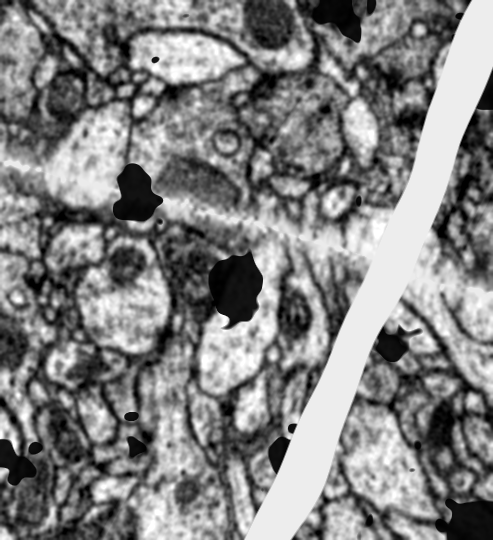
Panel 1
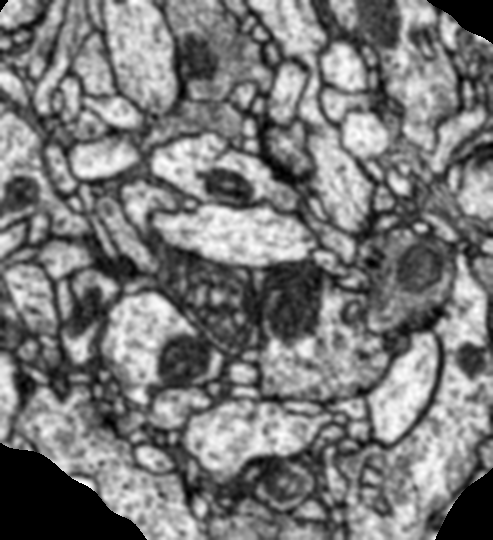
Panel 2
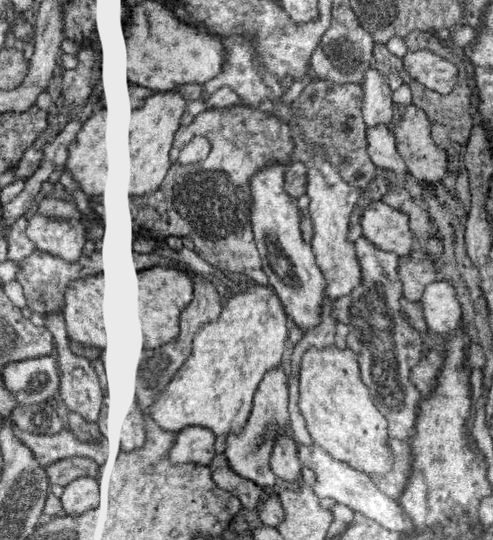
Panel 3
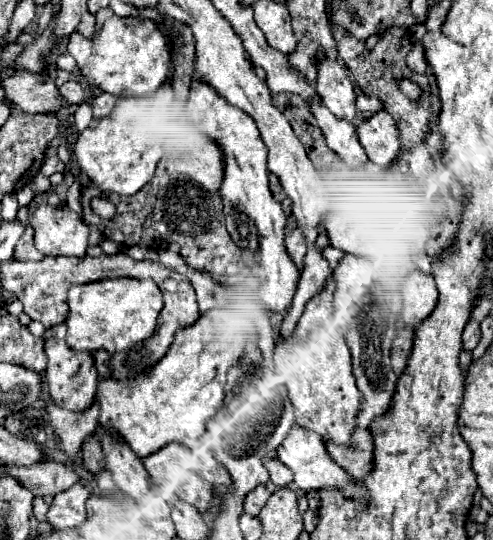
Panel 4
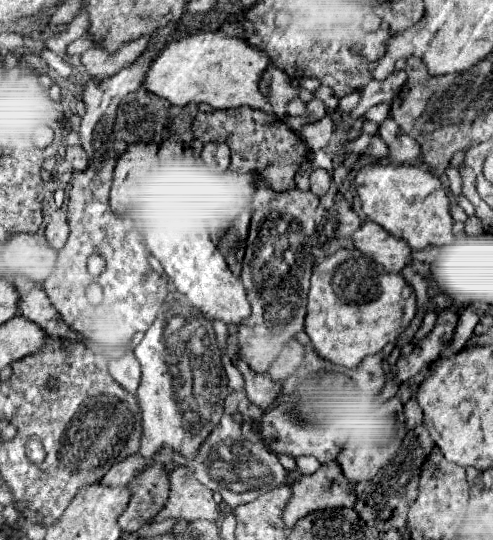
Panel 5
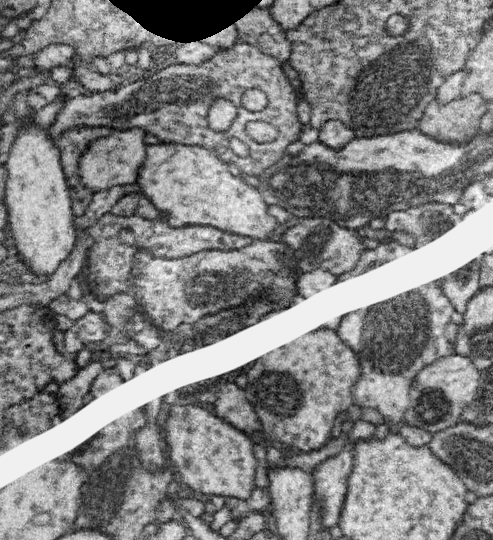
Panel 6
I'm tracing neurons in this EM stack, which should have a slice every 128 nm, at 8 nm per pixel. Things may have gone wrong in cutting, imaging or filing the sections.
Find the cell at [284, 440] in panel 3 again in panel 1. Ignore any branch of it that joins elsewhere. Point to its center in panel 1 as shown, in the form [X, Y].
[249, 408]

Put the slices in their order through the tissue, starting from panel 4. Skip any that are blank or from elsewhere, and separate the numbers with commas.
4, 3, 1, 2, 5, 6

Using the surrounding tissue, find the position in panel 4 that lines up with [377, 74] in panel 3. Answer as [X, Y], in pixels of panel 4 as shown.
[353, 80]

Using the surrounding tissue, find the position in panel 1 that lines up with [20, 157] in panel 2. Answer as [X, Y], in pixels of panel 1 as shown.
[209, 516]

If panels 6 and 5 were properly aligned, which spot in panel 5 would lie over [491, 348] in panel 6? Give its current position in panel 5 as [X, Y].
[327, 502]

